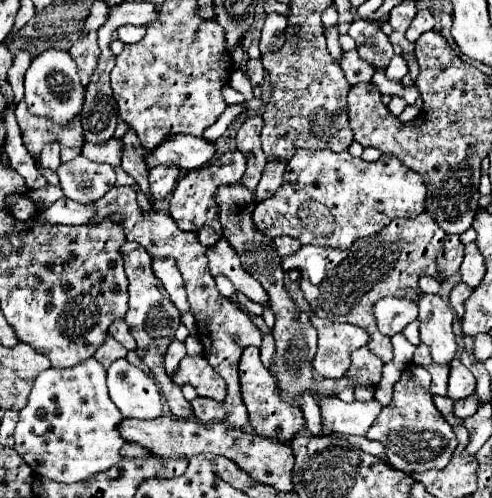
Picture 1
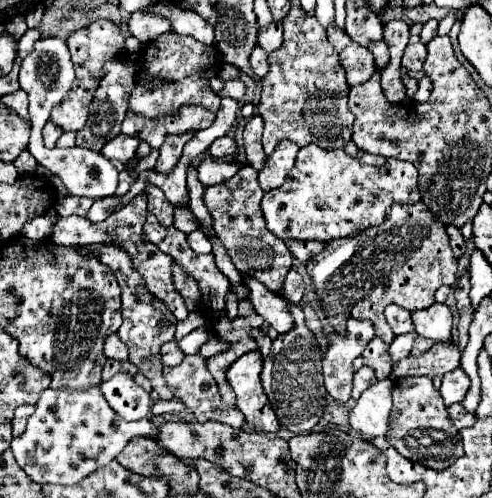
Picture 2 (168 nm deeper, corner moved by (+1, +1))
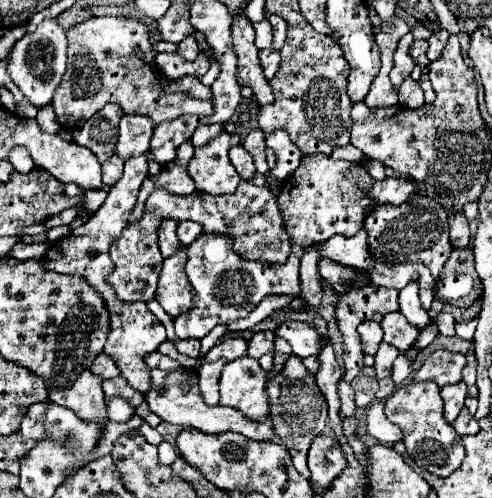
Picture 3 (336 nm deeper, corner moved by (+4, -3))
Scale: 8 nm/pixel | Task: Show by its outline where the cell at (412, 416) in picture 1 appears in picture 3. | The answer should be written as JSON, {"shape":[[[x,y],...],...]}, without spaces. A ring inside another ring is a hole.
{"shape":[[[433,380],[397,388],[397,392],[393,392],[385,400],[385,414],[393,424],[407,432],[407,438],[403,438],[403,442],[407,446],[409,456],[421,470],[445,478],[461,466],[465,448],[461,444],[461,436],[443,418],[443,400],[439,396],[439,386]]]}

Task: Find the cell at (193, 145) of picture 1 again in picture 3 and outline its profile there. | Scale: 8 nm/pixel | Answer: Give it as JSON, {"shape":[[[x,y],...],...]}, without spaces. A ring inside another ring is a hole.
{"shape":[[[235,146],[235,148],[231,148],[229,158],[231,158],[237,174],[241,176],[241,180],[253,182],[253,178],[255,178],[255,164],[253,164],[251,154],[243,146]]]}

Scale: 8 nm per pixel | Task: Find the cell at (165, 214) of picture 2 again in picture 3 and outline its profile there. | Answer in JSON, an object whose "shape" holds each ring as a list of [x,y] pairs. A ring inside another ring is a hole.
{"shape":[[[163,220],[161,228],[159,228],[159,248],[161,248],[163,258],[173,256],[181,248],[181,242],[179,242],[175,230],[177,230],[177,222]]]}

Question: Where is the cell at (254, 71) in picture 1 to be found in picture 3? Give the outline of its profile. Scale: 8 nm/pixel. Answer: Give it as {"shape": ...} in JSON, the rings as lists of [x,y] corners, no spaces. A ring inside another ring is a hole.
{"shape":[[[265,48],[265,50],[261,50],[261,52],[259,52],[259,60],[261,60],[261,66],[263,66],[263,72],[265,72],[267,80],[271,80],[271,78],[275,76],[277,68],[279,68],[279,62],[281,62],[279,52]]]}

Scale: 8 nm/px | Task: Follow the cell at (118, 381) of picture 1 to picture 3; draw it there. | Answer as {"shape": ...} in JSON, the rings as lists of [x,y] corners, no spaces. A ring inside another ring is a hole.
{"shape":[[[109,398],[107,408],[109,408],[109,420],[113,420],[113,422],[127,422],[135,414],[131,404],[127,404],[127,400],[119,400],[119,398]]]}

